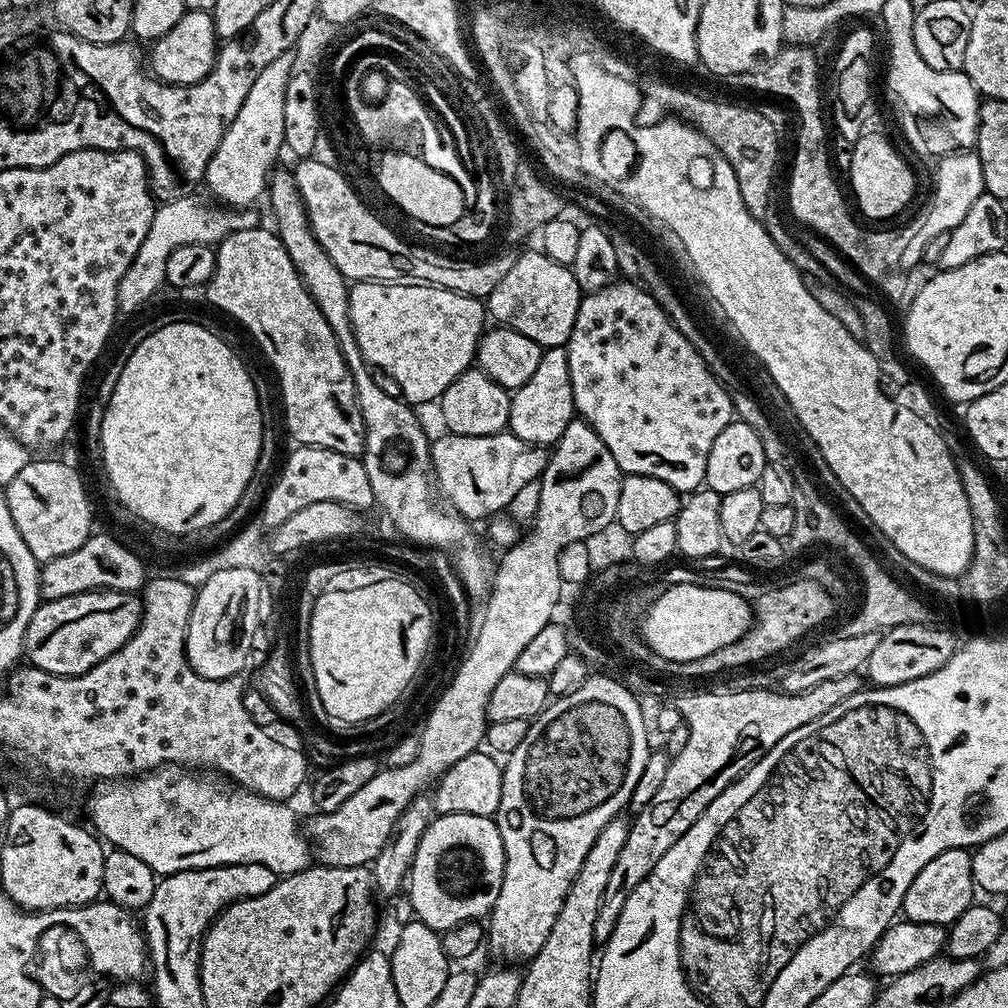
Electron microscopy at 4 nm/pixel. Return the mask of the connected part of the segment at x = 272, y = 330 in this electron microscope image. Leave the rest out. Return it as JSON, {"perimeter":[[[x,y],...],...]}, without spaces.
{"perimeter":[[[271,227],[243,228],[231,232],[215,245],[216,265],[214,274],[206,285],[208,300],[216,308],[221,308],[228,316],[233,316],[250,335],[256,339],[258,347],[264,351],[266,359],[272,363],[276,376],[280,379],[280,396],[284,399],[284,424],[295,443],[310,448],[338,450],[338,454],[363,457],[364,423],[356,397],[356,387],[352,371],[342,358],[342,350],[330,330],[330,322],[322,318],[312,296],[305,290],[286,246],[282,246],[279,236]]]}

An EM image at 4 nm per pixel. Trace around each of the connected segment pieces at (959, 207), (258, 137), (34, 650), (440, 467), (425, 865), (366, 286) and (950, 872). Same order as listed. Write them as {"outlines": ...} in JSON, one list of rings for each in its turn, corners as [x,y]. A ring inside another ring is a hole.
{"outlines":[[[[961,150],[950,152],[939,157],[932,177],[931,193],[927,197],[924,221],[916,228],[916,233],[904,244],[900,252],[900,264],[904,268],[912,268],[924,259],[926,242],[938,238],[938,234],[948,234],[966,218],[966,210],[974,206],[974,201],[985,191],[982,178],[982,162],[976,157],[975,151]]],[[[291,55],[279,56],[258,74],[254,86],[250,86],[250,94],[246,94],[246,102],[242,102],[242,110],[234,114],[234,122],[230,122],[222,142],[218,142],[218,150],[214,150],[214,158],[210,158],[203,183],[208,184],[209,194],[216,199],[213,201],[229,209],[247,209],[265,195],[268,177],[278,164],[280,148],[282,152],[285,147],[286,86],[294,71],[292,62]]],[[[83,592],[70,594],[66,598],[44,600],[34,610],[30,626],[26,626],[24,635],[24,656],[27,663],[34,668],[41,668],[55,676],[77,676],[86,674],[98,662],[110,658],[138,630],[144,613],[144,601],[139,595],[130,592]]],[[[510,430],[485,436],[454,436],[443,434],[431,441],[432,475],[439,495],[450,505],[452,511],[459,512],[469,522],[487,521],[489,518],[511,509],[514,498],[518,498],[518,490],[539,481],[546,470],[550,455],[547,447],[539,444],[527,444]]],[[[446,814],[437,815],[428,824],[427,830],[418,842],[418,850],[414,854],[412,870],[406,881],[406,893],[412,899],[415,919],[435,932],[443,934],[462,922],[480,920],[492,911],[494,902],[502,890],[504,877],[504,847],[502,834],[498,830],[495,819],[478,814]]],[[[361,280],[353,283],[348,289],[348,305],[350,306],[350,322],[354,330],[354,338],[358,342],[358,346],[364,355],[364,361],[373,369],[385,372],[394,383],[400,387],[399,395],[403,397],[407,403],[413,406],[419,404],[428,404],[439,401],[441,394],[446,390],[446,386],[450,386],[450,382],[454,382],[454,378],[458,378],[458,374],[462,374],[467,368],[473,367],[476,359],[476,348],[480,344],[480,338],[486,331],[486,304],[483,299],[467,296],[461,292],[454,290],[446,290],[445,288],[436,288],[433,284],[384,284],[380,280]]],[[[951,848],[938,854],[938,858],[930,858],[930,862],[926,862],[926,866],[922,866],[918,874],[912,876],[910,890],[904,892],[903,919],[945,926],[953,924],[966,909],[974,904],[972,895],[977,895],[978,892],[972,877],[971,858],[972,852],[967,848]]]]}

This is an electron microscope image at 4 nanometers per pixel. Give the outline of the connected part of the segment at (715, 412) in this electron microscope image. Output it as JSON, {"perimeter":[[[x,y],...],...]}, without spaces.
{"perimeter":[[[613,282],[602,290],[581,295],[578,314],[574,318],[574,330],[570,330],[570,338],[566,345],[568,349],[568,365],[570,366],[570,386],[574,394],[575,415],[587,422],[592,429],[606,442],[606,450],[614,454],[614,462],[618,462],[621,473],[630,476],[649,476],[662,478],[674,490],[681,494],[691,494],[704,484],[706,462],[710,458],[710,446],[714,446],[714,438],[726,430],[726,426],[734,419],[734,407],[726,389],[720,384],[708,368],[706,362],[699,356],[699,352],[672,325],[672,319],[663,312],[662,306],[645,290],[640,290],[629,282]]]}

